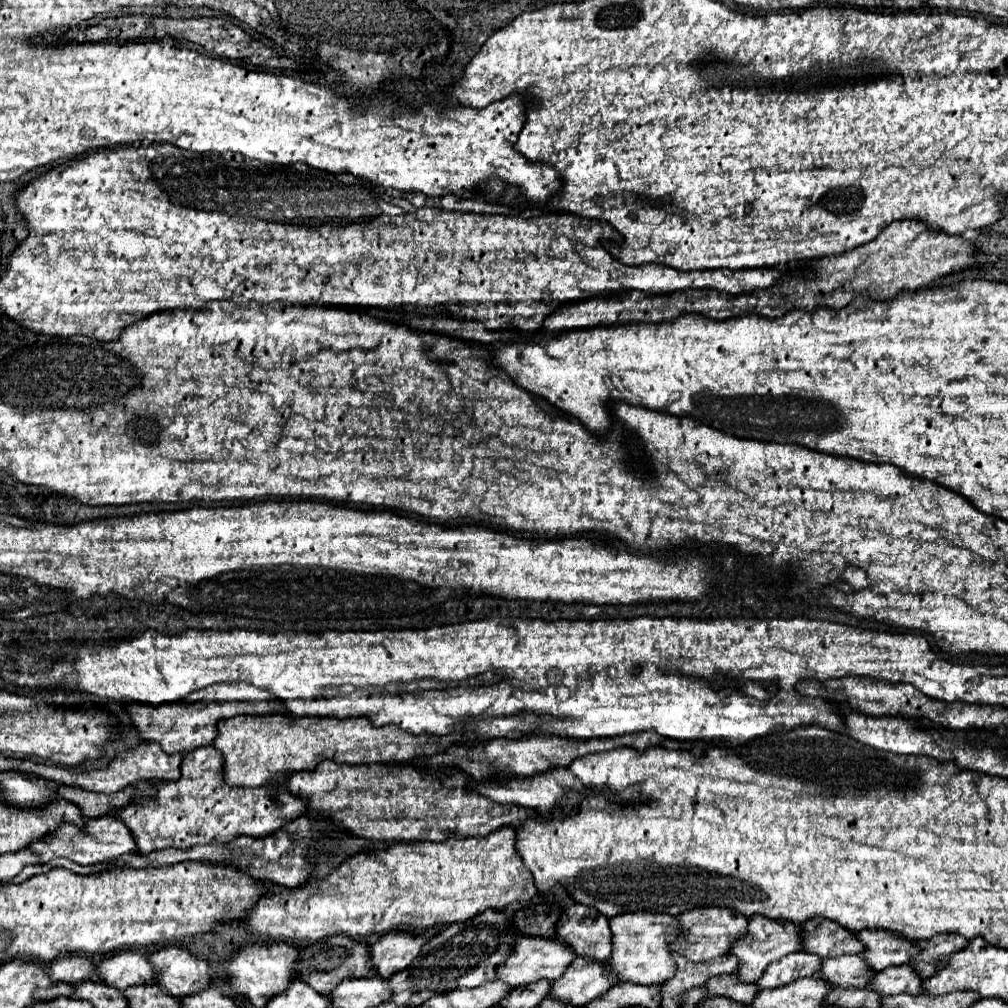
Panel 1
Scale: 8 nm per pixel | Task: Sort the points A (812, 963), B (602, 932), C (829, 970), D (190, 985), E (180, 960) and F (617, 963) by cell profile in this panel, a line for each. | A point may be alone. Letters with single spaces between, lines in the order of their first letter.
A
B
C
D E
F

